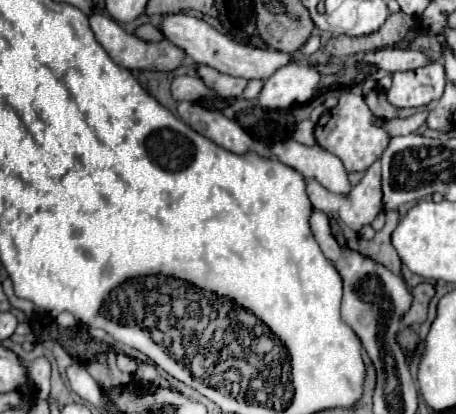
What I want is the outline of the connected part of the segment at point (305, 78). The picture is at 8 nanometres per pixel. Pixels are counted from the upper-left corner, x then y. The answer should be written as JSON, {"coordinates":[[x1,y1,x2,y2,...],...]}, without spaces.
{"coordinates":[[288,64,276,74,272,74,258,96,258,104,262,108,290,108,294,102,304,104,308,102,318,88,320,74,310,66]]}

